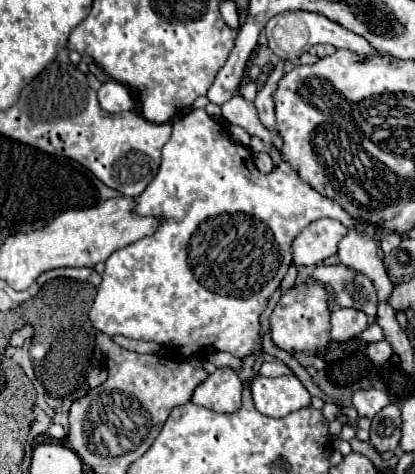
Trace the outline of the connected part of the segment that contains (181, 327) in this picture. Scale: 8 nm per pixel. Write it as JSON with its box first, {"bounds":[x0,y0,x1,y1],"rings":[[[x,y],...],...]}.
{"bounds":[90,109,354,359],"rings":[[[194,109],[188,115],[184,115],[182,119],[172,123],[172,137],[168,139],[168,143],[162,147],[162,163],[158,173],[154,175],[154,179],[148,183],[148,187],[134,197],[134,213],[136,215],[152,215],[160,221],[160,227],[156,229],[154,235],[144,237],[132,245],[126,245],[118,251],[114,251],[108,259],[106,259],[106,271],[102,275],[102,283],[98,287],[96,299],[92,303],[90,309],[90,323],[106,333],[106,335],[124,335],[130,339],[142,339],[142,341],[156,341],[160,345],[168,345],[178,349],[184,357],[190,355],[200,355],[200,353],[214,353],[214,351],[228,351],[240,359],[246,359],[254,353],[262,353],[262,339],[260,339],[260,315],[264,313],[266,305],[268,305],[268,297],[280,287],[280,281],[284,279],[290,263],[292,263],[292,241],[296,239],[296,235],[312,221],[322,219],[322,217],[332,217],[342,221],[344,225],[348,225],[350,229],[354,229],[354,219],[340,209],[340,205],[336,205],[332,199],[316,193],[312,187],[304,185],[298,177],[296,171],[286,163],[280,161],[270,173],[262,173],[258,171],[258,167],[252,161],[250,149],[246,149],[244,145],[238,145],[230,139],[228,131],[218,125],[204,109]]]}

